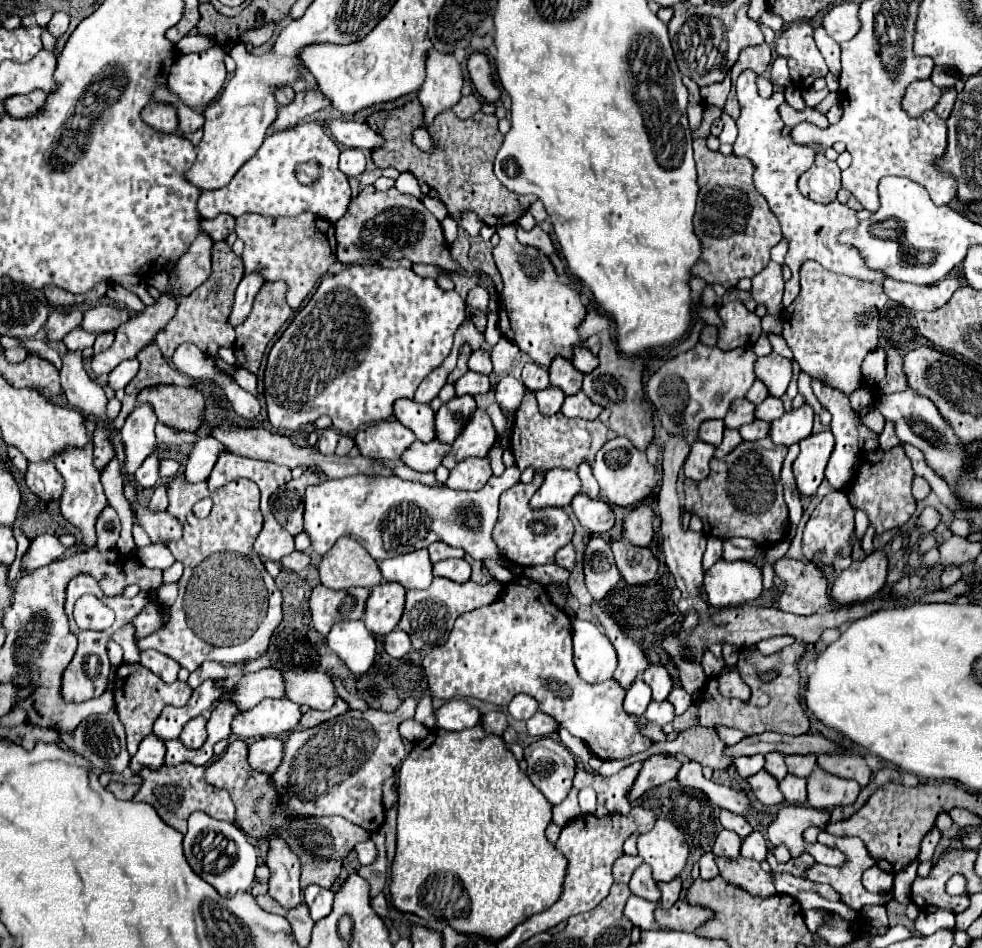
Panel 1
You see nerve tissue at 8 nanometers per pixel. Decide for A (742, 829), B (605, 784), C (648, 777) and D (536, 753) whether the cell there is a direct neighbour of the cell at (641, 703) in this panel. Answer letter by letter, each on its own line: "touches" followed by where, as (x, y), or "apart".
A: apart
B: apart
C: apart
D: apart

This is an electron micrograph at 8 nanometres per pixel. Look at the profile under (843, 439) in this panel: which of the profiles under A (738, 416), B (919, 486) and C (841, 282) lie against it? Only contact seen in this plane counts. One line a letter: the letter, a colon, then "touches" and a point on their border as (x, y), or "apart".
A: apart
B: apart
C: touches (831, 386)

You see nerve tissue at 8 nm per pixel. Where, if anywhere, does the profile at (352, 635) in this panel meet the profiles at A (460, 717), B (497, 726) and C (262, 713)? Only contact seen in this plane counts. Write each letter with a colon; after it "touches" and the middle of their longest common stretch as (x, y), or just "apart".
A: apart
B: apart
C: apart

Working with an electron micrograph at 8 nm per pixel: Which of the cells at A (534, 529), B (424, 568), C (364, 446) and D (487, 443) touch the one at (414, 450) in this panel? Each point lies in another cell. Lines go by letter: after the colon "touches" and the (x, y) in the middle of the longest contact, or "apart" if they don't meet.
A: apart
B: apart
C: touches (406, 448)
D: touches (446, 454)

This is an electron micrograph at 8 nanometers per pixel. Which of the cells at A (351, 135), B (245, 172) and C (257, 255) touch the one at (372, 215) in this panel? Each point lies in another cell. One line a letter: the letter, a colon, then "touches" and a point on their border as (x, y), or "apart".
A: apart
B: touches (343, 211)
C: touches (335, 241)

